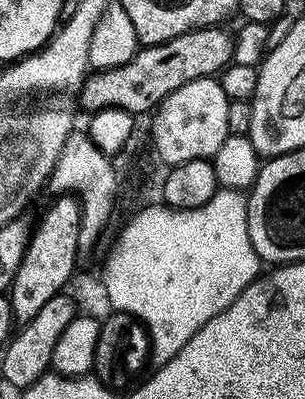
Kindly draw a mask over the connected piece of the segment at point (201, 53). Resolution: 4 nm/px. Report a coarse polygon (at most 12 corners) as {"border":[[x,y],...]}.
{"border":[[221,26],[138,47],[86,75],[86,113],[141,118],[233,59]]}

